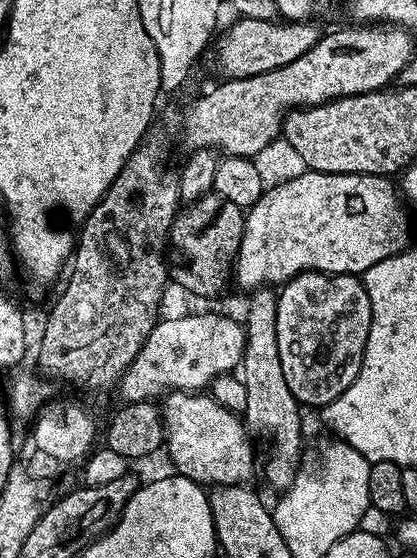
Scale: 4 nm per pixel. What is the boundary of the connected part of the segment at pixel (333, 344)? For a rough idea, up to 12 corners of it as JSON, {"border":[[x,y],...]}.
{"border":[[298,272],[277,292],[293,398],[355,381],[371,329],[362,279]]}

